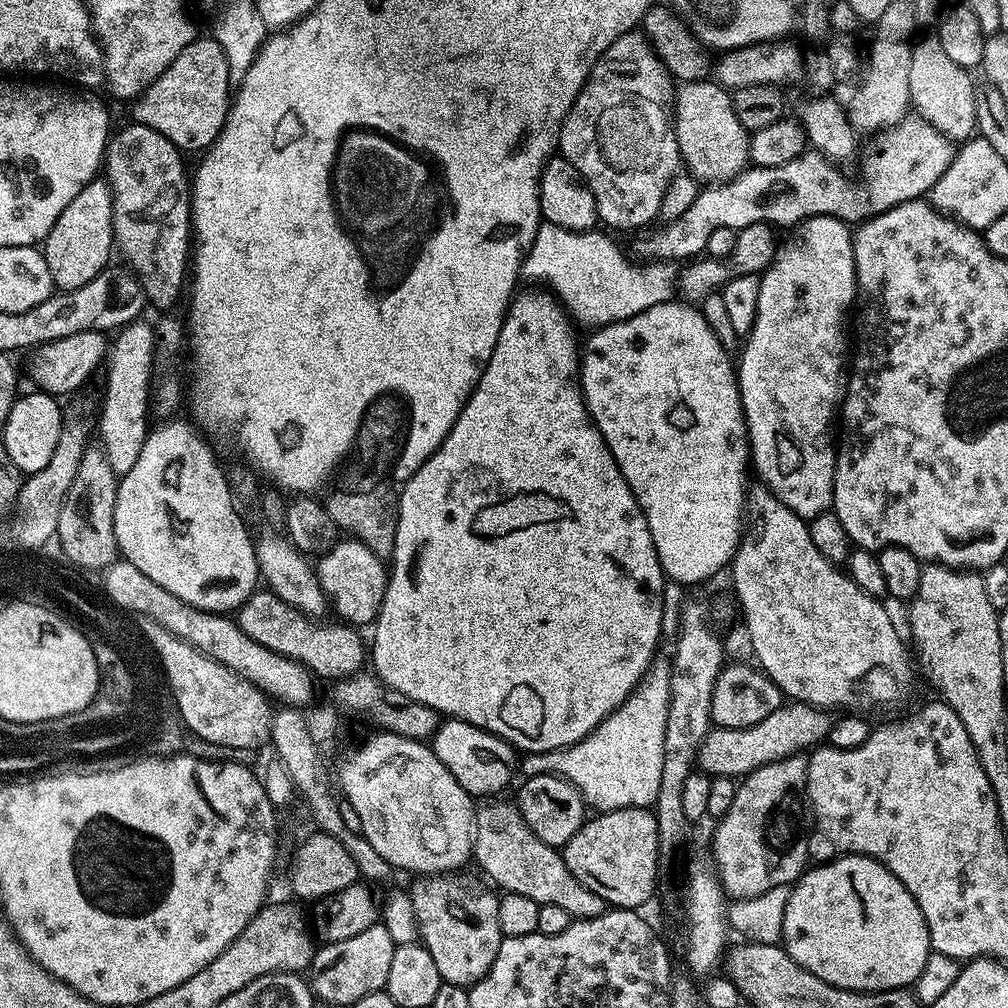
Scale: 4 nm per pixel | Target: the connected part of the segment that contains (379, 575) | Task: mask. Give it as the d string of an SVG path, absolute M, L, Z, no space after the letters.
M341 539L326 555L319 557L314 571L320 579L327 603L340 615L337 617L343 623L361 626L360 624L371 625L375 621L386 594L389 573L385 561L374 555L362 541Z

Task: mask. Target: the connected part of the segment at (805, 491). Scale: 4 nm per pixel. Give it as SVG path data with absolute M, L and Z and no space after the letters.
M815 216L805 220L795 229L792 241L779 249L778 255L772 262L772 267L760 276L760 290L758 294L758 310L752 331L748 333L742 344L742 351L738 356L738 379L740 382L740 401L744 407L744 418L748 421L748 442L750 445L750 460L754 465L761 481L769 488L782 503L794 514L798 514L805 522L811 522L816 516L827 513L832 506L834 494L834 474L836 473L837 445L834 443L834 428L832 432L832 419L838 416L838 409L842 404L842 393L846 388L846 360L850 352L850 336L844 333L844 323L848 320L848 307L853 307L857 299L856 291L856 263L852 249L853 229L843 220L836 220L832 216Z

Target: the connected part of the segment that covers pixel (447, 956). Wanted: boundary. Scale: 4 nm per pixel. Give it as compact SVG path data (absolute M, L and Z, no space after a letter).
M436 874L431 878L420 878L413 888L410 888L410 895L412 898L412 905L416 911L416 924L420 927L419 939L422 941L426 950L430 950L430 958L434 958L434 966L438 966L438 974L441 981L446 984L457 984L460 988L468 988L481 980L481 978L488 973L490 966L494 962L494 958L498 954L498 946L502 939L500 935L500 927L498 926L498 906L500 905L500 896L495 891L483 892L480 888L475 888L472 884L463 884L460 880L452 880L456 878L449 878L444 874Z

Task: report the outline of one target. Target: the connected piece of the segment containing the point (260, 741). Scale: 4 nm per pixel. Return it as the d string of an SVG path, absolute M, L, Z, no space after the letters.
M141 619L138 628L145 636L151 637L160 649L160 654L168 667L171 684L175 684L175 694L180 699L180 706L184 710L184 715L188 717L188 723L192 724L192 734L199 741L207 745L217 741L240 744L240 747L254 744L259 750L271 741L274 708L271 708L273 705L269 697L260 689L254 687L246 678L234 674L234 670L222 666L222 662L214 662L214 658L182 642L182 638L158 626L158 622Z

